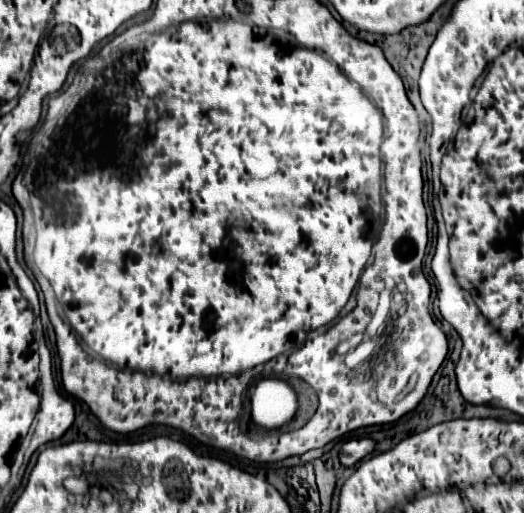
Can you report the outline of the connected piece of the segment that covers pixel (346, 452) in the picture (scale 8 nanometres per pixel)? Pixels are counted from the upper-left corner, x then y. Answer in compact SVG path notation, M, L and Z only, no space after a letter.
M352 439L342 445L340 449L340 463L344 467L354 467L360 463L368 453L372 453L374 441L372 439Z

